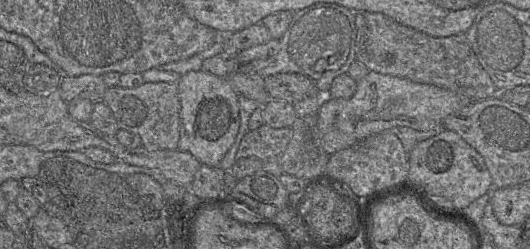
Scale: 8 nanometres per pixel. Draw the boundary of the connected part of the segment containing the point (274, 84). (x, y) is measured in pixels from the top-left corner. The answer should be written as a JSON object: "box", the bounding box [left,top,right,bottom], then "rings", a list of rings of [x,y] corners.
{"box":[264,73,318,104],"rings":[[[279,73],[264,78],[265,90],[268,93],[269,99],[282,100],[290,104],[294,104],[309,95],[318,93],[318,89],[309,77],[297,73]]]}

